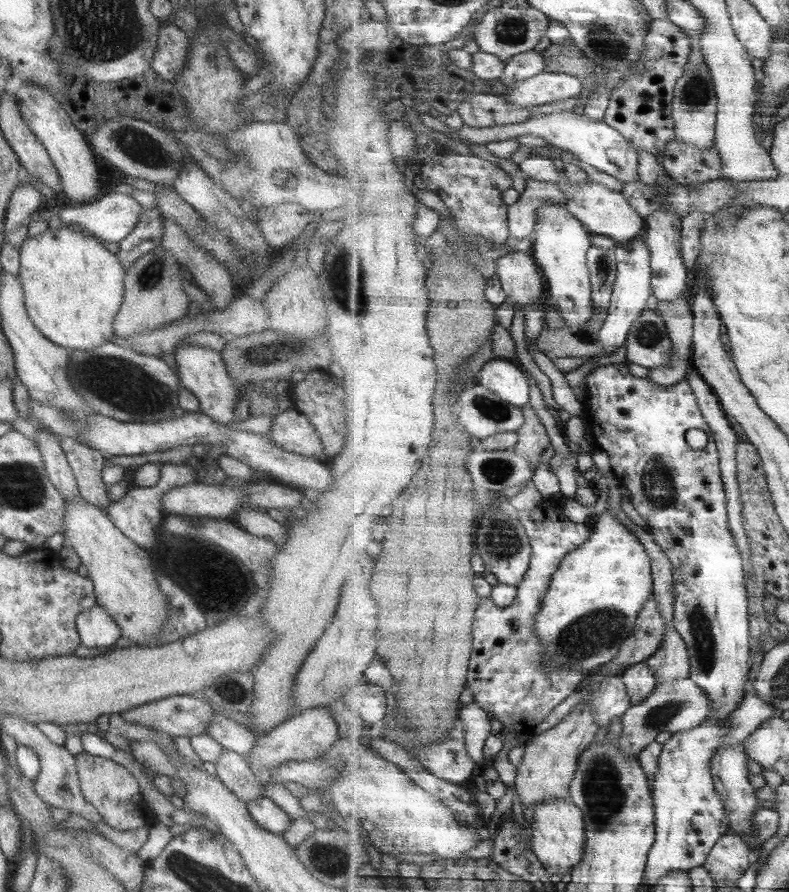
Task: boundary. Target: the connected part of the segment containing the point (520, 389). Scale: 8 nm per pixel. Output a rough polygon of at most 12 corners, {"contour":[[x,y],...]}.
{"contour":[[493,359],[476,382],[521,409],[531,384],[516,362]]}

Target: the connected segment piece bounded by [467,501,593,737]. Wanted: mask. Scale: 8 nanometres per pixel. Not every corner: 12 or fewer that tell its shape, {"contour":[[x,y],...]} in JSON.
{"contour":[[547,501],[512,606],[481,598],[467,687],[521,737],[590,674],[546,673],[536,631],[553,575],[593,534]]}

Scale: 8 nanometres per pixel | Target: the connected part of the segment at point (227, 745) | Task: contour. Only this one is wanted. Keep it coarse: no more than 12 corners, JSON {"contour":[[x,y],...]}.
{"contour":[[221,716],[205,734],[224,750],[243,756],[257,739],[247,727]]}

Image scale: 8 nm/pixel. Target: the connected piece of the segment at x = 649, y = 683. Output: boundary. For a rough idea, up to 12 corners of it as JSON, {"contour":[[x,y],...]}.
{"contour":[[646,662],[621,677],[632,706],[651,696],[659,683]]}

